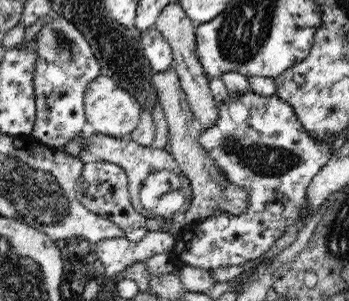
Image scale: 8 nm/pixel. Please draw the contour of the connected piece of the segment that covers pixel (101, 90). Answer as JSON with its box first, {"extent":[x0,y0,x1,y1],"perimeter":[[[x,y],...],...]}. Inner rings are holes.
{"extent":[84,75,142,138],"perimeter":[[[99,75],[84,94],[87,121],[101,135],[126,138],[139,123],[142,107],[113,78]]]}

